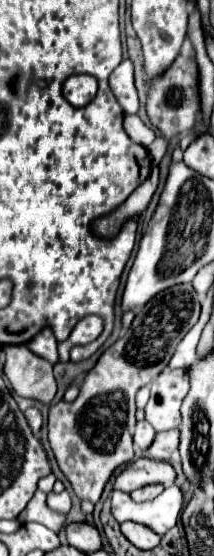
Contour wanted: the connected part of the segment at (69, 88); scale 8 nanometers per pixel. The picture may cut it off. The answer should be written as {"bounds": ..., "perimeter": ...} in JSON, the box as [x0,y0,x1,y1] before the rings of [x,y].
{"bounds":[63,74,97,108],"perimeter":[[[88,74],[73,75],[63,84],[63,96],[77,108],[88,104],[96,95],[97,90],[97,79]]]}

